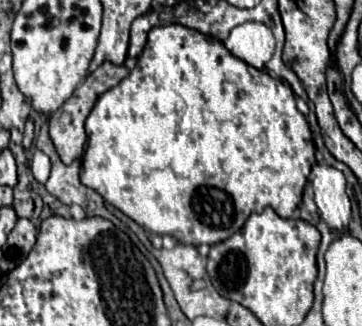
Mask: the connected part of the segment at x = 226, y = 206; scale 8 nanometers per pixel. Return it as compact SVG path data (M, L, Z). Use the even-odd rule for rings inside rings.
M184 25L154 27L148 33L148 43L146 43L142 55L138 57L136 67L130 71L130 75L126 79L122 79L116 87L108 89L106 93L102 93L98 97L94 109L90 111L90 115L86 119L86 133L88 133L88 147L86 147L84 159L82 159L80 181L84 185L92 187L94 191L98 191L106 203L118 207L124 215L134 219L138 225L142 225L150 233L172 235L180 243L186 243L186 245L220 243L220 241L228 239L230 235L238 233L252 211L264 211L266 207L272 207L280 217L290 217L294 213L294 209L300 205L302 191L304 191L304 185L310 175L310 167L316 161L310 127L308 127L304 115L296 107L296 97L294 97L294 91L290 89L290 85L282 83L280 79L272 79L268 73L242 63L238 57L234 57L234 55L230 55L230 51L226 51L222 41L218 41L210 35L204 35L200 31L188 29ZM240 91L244 91L242 97L238 95Z

